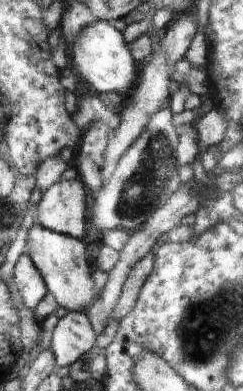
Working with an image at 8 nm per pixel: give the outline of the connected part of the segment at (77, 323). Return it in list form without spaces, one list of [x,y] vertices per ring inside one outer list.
[[[68,312],[54,333],[58,365],[70,366],[81,358],[90,358],[91,350],[98,349],[97,336],[88,312]]]

